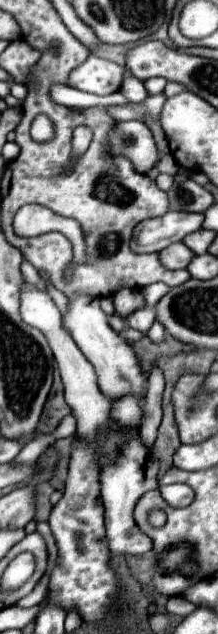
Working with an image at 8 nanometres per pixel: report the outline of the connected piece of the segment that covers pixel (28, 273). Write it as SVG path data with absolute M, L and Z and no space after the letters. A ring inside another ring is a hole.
M23 258L21 264L21 272L26 282L36 285L42 291L46 291L46 284L41 279L38 271L25 258Z

